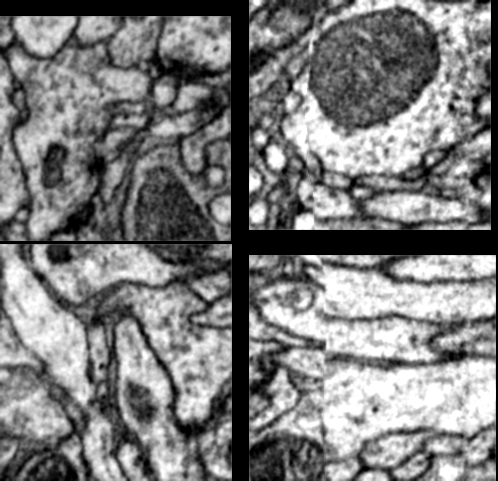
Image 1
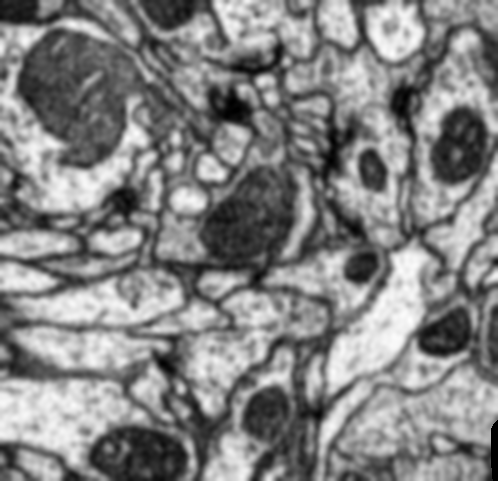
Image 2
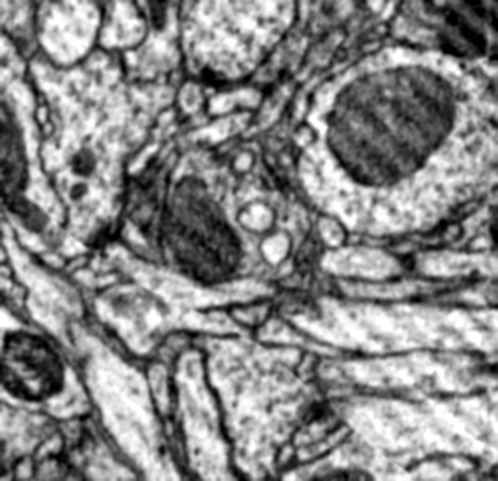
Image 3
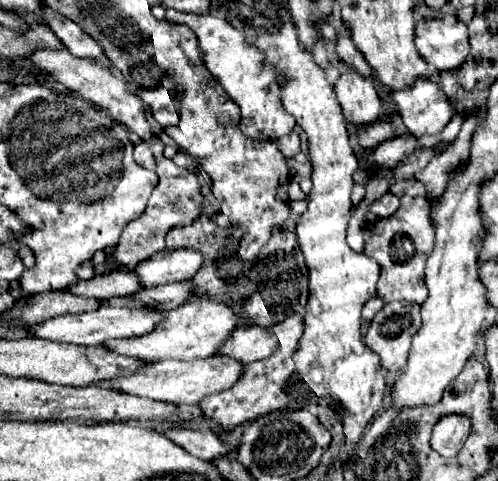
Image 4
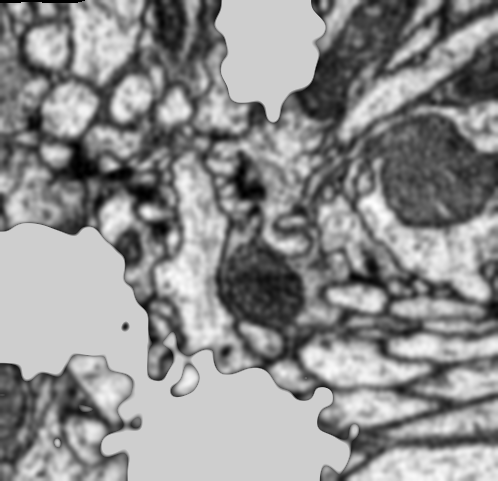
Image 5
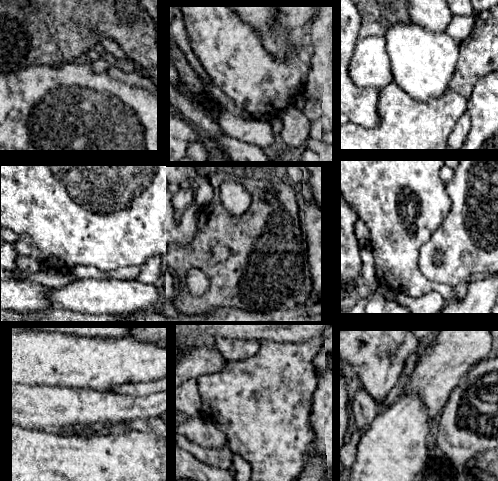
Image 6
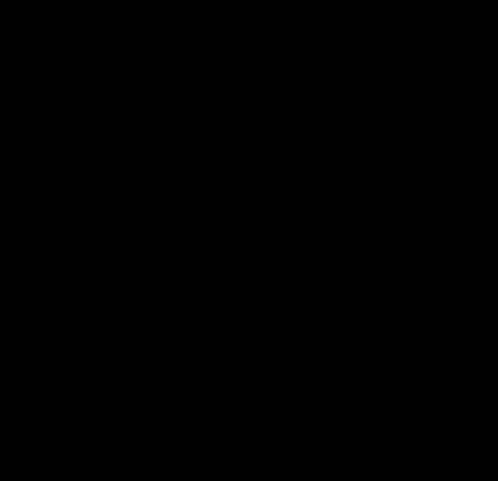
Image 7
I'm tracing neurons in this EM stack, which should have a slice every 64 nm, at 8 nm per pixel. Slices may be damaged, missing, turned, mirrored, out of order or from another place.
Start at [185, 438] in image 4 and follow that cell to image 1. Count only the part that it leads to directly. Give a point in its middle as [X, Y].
[282, 397]

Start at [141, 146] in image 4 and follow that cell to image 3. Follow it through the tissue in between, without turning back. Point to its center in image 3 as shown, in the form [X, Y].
[302, 138]

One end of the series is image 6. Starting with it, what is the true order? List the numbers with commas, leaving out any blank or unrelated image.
6, 3, 1, 2, 5, 4

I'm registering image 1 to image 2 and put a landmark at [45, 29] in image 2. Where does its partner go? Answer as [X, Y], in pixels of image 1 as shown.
[415, 8]

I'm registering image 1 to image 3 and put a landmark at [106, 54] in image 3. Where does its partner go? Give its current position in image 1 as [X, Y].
[84, 41]

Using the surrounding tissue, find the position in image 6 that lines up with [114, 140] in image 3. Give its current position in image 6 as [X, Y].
[377, 184]

